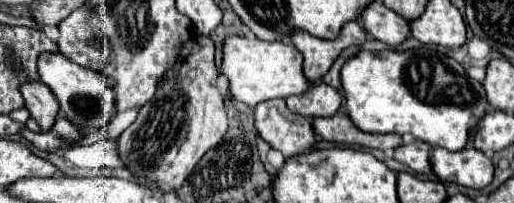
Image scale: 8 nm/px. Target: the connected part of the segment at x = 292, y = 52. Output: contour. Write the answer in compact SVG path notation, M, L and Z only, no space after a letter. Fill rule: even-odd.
M232 35L224 43L222 73L230 81L232 95L250 107L256 107L258 103L268 99L304 95L310 89L310 83L302 71L302 63L304 57L296 47L288 47L278 41L260 41Z

